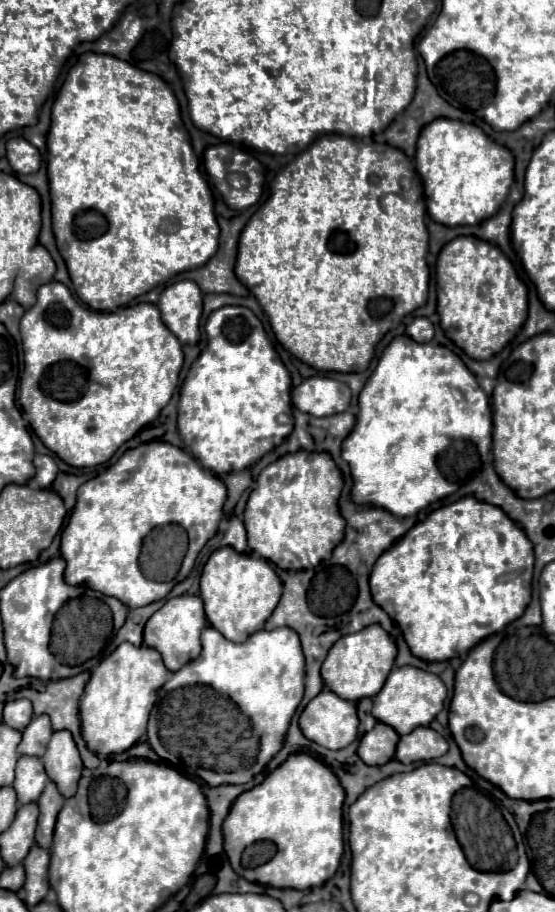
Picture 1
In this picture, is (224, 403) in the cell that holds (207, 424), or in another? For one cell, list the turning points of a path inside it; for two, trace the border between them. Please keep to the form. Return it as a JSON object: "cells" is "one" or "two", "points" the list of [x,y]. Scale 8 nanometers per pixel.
{"cells":"one","points":[[205,422]]}

